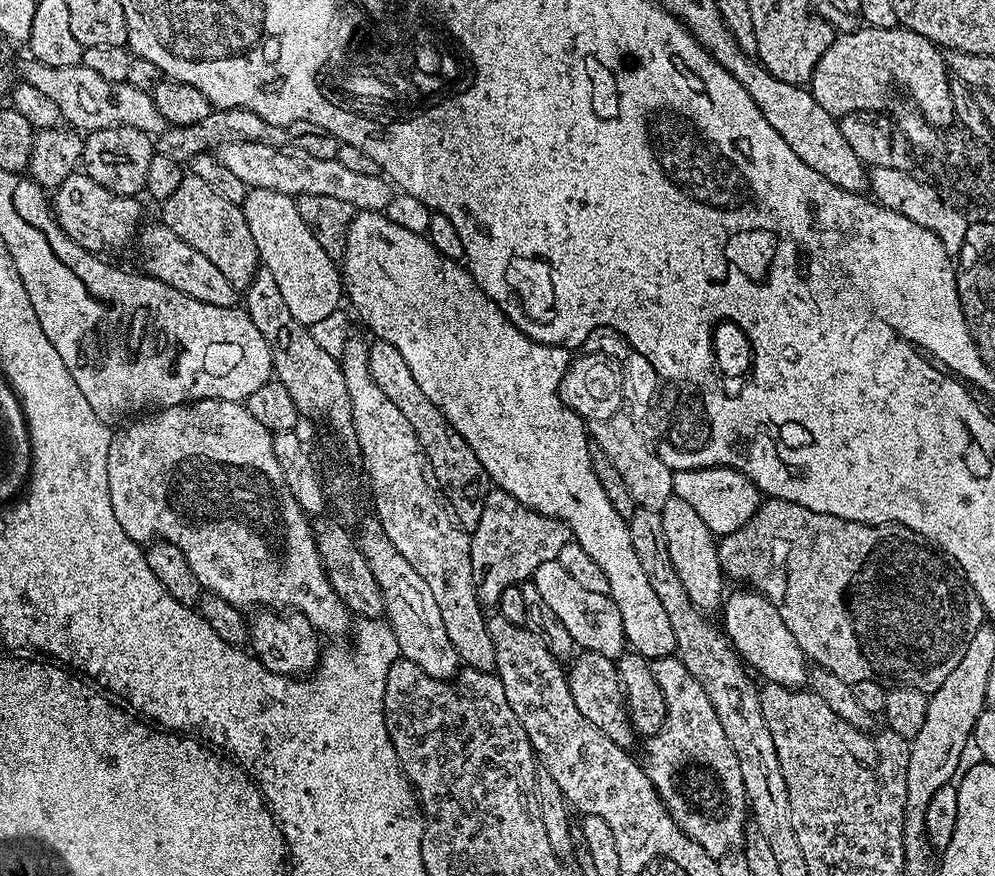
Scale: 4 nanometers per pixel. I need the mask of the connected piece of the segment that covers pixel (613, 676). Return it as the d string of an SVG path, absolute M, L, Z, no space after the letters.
M581 651L571 661L566 675L571 697L574 698L574 704L581 711L582 716L588 722L594 722L594 726L598 726L598 730L602 730L602 734L606 734L606 738L610 738L610 742L631 749L633 747L632 743L638 740L638 736L633 731L629 720L625 693L618 675L617 663L606 655Z

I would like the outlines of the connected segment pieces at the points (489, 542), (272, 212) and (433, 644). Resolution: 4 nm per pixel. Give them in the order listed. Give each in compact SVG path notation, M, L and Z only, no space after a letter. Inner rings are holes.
M497 487L491 489L492 492L485 491L482 499L482 514L478 518L478 526L470 533L472 545L470 546L470 566L472 567L472 585L476 591L476 598L481 605L499 605L500 592L506 590L506 586L520 584L527 581L542 566L542 562L550 562L557 559L562 550L570 542L570 533L567 525L560 520L555 520L552 516L543 516L526 506L512 496L506 494Z
M249 188L244 203L242 205L246 226L250 226L250 234L254 238L254 246L260 255L260 263L270 274L274 274L274 279L278 281L278 291L282 294L282 302L306 326L318 322L321 318L327 318L329 314L334 314L341 307L342 300L342 272L334 261L326 255L326 250L318 246L318 238L310 234L310 226L302 222L298 214L298 206L293 197L286 194L278 194L278 190L264 190L262 188Z
M368 514L361 522L358 543L366 562L370 564L370 574L374 574L374 582L381 591L384 603L383 619L394 630L394 638L398 638L401 657L414 662L414 666L430 674L430 678L451 680L461 667L462 661L454 646L450 646L446 626L442 626L438 602L434 602L434 594L430 594L430 586L426 586L422 574L418 574L418 570L414 570L414 566L410 566L410 562L406 562L406 558L402 558L398 550L394 550L394 542L386 538L375 515Z

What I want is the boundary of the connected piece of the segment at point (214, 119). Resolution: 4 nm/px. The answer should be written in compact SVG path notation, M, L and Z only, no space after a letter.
M217 108L202 122L190 126L168 126L154 140L155 155L162 158L174 158L187 162L191 156L199 152L218 150L230 142L262 142L263 144L287 144L288 130L282 124L268 124L266 118L254 114L245 108Z

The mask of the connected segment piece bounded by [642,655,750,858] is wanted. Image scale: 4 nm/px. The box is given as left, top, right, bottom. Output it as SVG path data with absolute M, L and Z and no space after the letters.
M670 655L651 661L650 665L654 681L665 698L665 720L654 735L647 737L644 760L642 756L644 773L656 787L656 793L680 829L691 840L698 842L706 854L713 858L722 857L743 845L746 821L750 816L748 799L742 786L742 769L738 766L738 754L734 754L734 746L730 746L730 738L726 738L726 730L722 730L722 722L718 722L718 716L705 691L686 670L683 662L675 655Z

